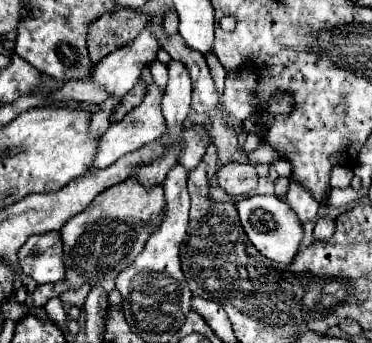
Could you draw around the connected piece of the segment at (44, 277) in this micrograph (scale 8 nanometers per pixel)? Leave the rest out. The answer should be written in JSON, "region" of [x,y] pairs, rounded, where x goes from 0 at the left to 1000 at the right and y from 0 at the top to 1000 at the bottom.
{"region":[[[153,673],[83,685],[51,726],[51,773],[62,796],[99,825],[142,825],[169,813],[164,691]]]}

